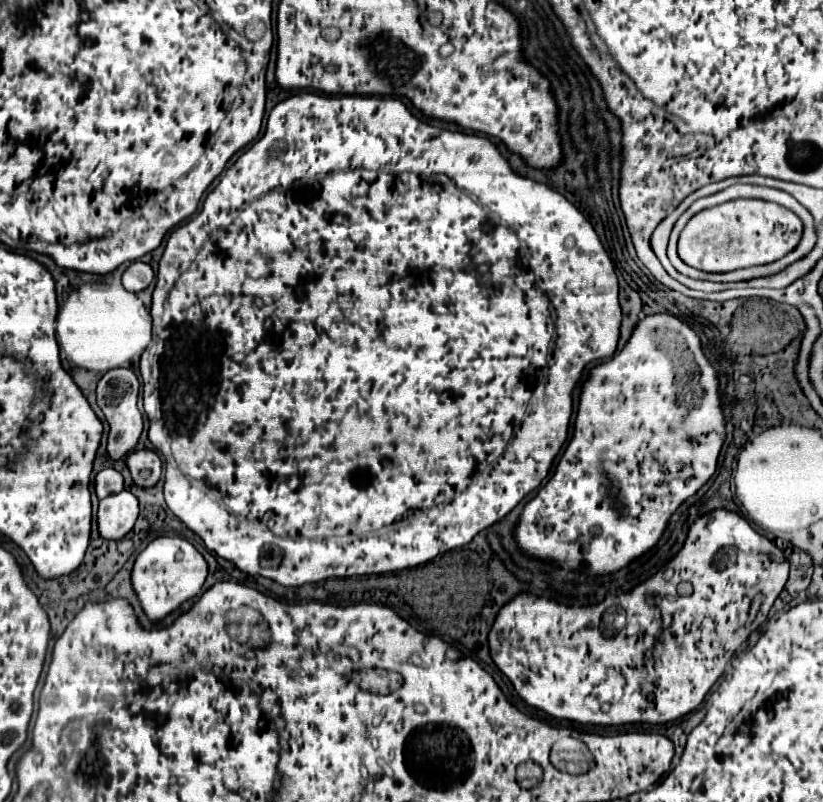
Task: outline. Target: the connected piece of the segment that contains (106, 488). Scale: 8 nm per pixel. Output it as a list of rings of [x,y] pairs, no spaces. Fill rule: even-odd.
[[[103,469],[95,477],[95,493],[99,499],[105,499],[107,495],[123,491],[123,477],[115,469]]]

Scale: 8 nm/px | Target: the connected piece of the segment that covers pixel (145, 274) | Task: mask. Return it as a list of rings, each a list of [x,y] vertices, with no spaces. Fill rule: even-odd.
[[[133,261],[129,269],[123,273],[123,285],[133,293],[147,289],[151,281],[153,281],[153,269],[143,261]]]

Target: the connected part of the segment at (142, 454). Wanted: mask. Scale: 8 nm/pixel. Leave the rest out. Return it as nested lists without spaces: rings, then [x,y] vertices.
[[[135,449],[125,457],[127,469],[137,487],[153,487],[161,477],[161,459],[151,449]]]

